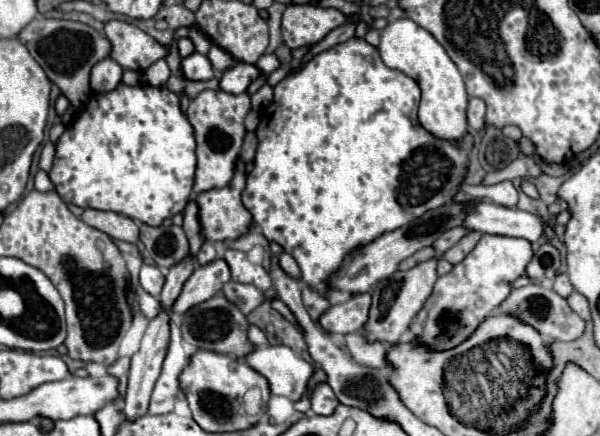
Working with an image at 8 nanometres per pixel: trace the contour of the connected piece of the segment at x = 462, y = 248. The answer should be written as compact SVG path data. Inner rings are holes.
M470 231L466 237L462 237L454 247L450 247L442 257L448 261L448 263L452 263L452 265L456 265L456 263L460 263L474 247L476 247L476 243L480 241L480 233L478 231Z

